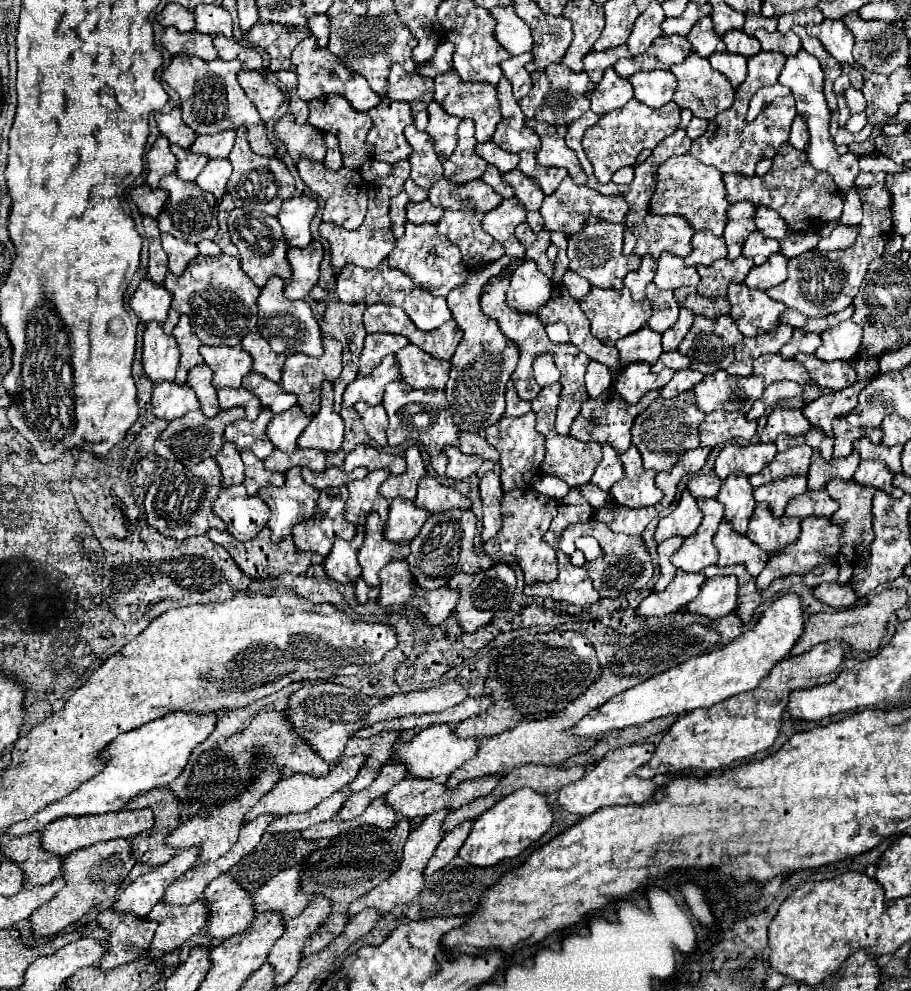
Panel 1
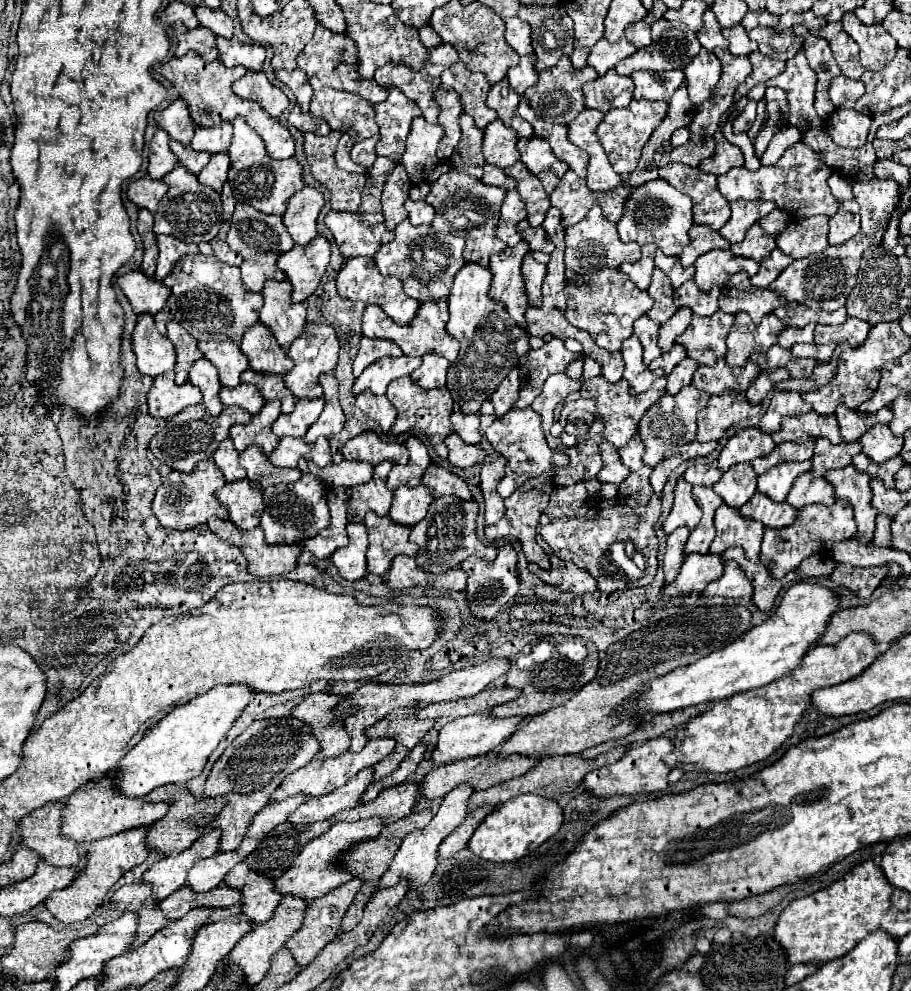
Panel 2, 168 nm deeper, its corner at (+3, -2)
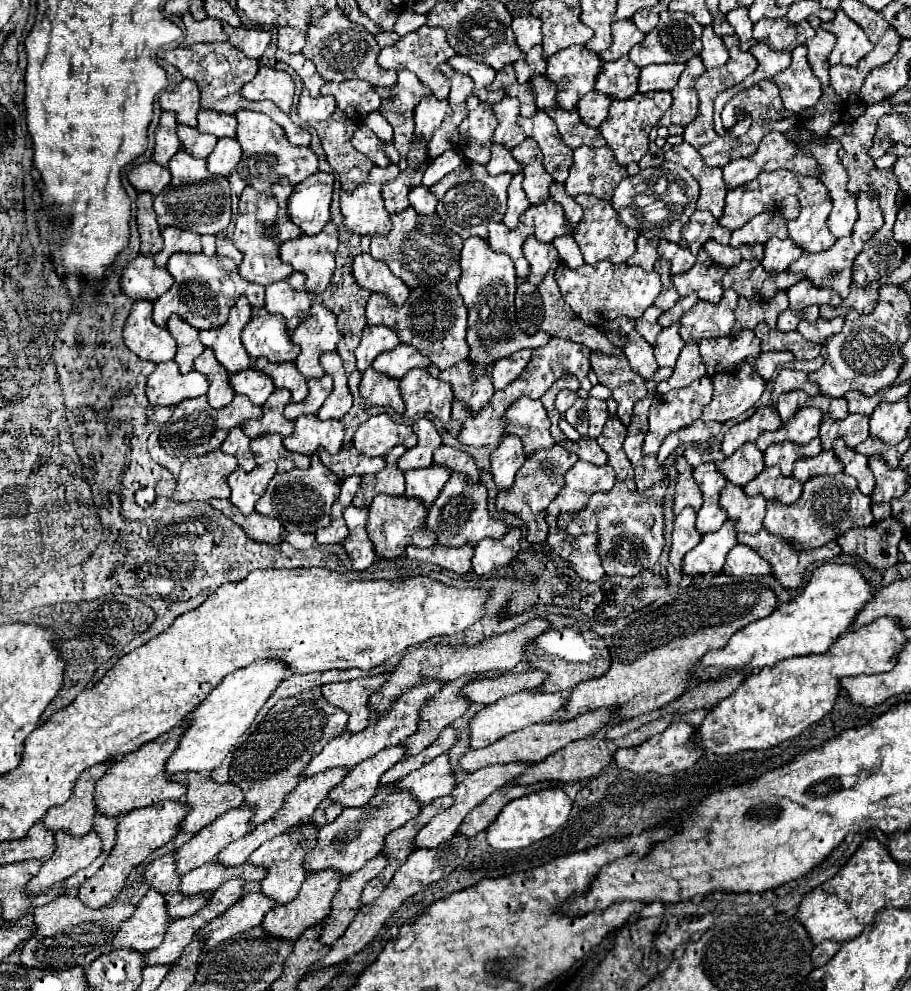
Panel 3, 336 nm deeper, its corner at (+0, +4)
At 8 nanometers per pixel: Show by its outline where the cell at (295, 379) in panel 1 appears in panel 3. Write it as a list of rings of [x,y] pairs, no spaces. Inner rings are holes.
[[[314,302],[306,322],[302,322],[300,328],[292,332],[290,338],[302,350],[300,356],[296,358],[298,372],[306,380],[322,378],[324,370],[320,366],[320,354],[334,352],[340,340],[340,334],[336,328],[336,316],[326,306]]]

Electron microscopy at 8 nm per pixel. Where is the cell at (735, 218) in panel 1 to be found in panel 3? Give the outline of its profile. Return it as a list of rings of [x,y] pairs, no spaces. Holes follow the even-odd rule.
[[[786,170],[764,172],[762,176],[754,178],[754,182],[744,184],[742,188],[728,190],[724,216],[718,222],[720,222],[720,226],[734,232],[736,228],[742,228],[748,220],[752,220],[756,214],[780,208],[780,202],[786,198],[786,194],[796,194],[802,204],[800,216],[796,220],[788,222],[788,236],[792,240],[796,240],[796,244],[804,252],[820,252],[820,250],[830,248],[836,242],[836,238],[828,230],[828,214],[832,210],[832,200],[826,192],[826,186],[818,178],[810,178],[810,176],[802,176],[802,174],[794,174],[794,172],[786,172]]]

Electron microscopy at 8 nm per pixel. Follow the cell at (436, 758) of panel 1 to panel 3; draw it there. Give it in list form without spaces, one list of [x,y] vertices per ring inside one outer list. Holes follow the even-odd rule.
[[[520,692],[520,694],[514,694],[514,696],[506,696],[502,700],[496,700],[494,704],[482,708],[480,712],[476,712],[470,720],[470,748],[484,748],[488,744],[492,744],[494,740],[510,734],[510,732],[516,732],[516,730],[522,730],[526,726],[532,726],[532,724],[540,724],[540,722],[550,722],[554,720],[560,712],[562,712],[562,706],[566,704],[566,696],[564,694],[540,694],[540,692]]]

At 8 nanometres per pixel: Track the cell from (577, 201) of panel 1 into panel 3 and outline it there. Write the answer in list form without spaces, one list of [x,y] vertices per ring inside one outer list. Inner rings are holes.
[[[582,146],[574,152],[570,176],[566,180],[566,194],[576,198],[580,194],[592,194],[600,200],[612,200],[618,184],[628,178],[626,168],[614,160],[614,152],[608,146],[588,148]]]

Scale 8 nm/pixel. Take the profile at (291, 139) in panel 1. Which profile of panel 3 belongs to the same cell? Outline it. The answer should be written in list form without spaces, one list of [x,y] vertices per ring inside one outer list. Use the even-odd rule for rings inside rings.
[[[306,88],[302,90],[300,102],[298,102],[298,116],[302,118],[302,122],[328,120],[334,110],[336,110],[336,104],[334,104],[334,98],[332,96],[310,98],[310,94],[306,92]]]

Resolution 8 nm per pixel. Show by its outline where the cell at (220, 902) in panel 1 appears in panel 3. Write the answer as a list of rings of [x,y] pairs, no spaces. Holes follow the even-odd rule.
[[[302,826],[298,830],[290,830],[288,834],[280,834],[272,840],[264,842],[256,852],[250,854],[248,864],[258,866],[258,868],[266,868],[266,878],[260,882],[260,892],[262,894],[266,894],[268,898],[272,898],[278,904],[288,904],[290,900],[296,898],[296,894],[298,894],[306,874],[308,874],[302,868],[302,856],[314,846],[316,832],[318,832],[318,828],[314,828],[314,826]]]

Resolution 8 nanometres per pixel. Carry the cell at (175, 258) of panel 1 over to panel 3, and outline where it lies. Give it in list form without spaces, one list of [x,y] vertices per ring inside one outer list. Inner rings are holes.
[[[170,226],[170,228],[162,230],[162,238],[164,238],[164,248],[162,248],[160,254],[154,256],[158,268],[164,268],[168,258],[176,252],[202,252],[200,234],[178,230],[178,228]]]

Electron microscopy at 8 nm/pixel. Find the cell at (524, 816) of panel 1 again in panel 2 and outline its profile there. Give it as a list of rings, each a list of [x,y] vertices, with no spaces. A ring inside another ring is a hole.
[[[523,794],[513,800],[507,800],[499,804],[475,830],[475,834],[469,840],[469,848],[473,854],[477,854],[483,860],[491,862],[511,862],[527,852],[535,850],[541,846],[545,840],[549,840],[563,824],[563,808],[543,796],[533,796],[533,794]]]

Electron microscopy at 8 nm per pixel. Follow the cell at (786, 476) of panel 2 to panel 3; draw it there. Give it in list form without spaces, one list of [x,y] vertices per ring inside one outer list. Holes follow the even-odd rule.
[[[814,438],[806,446],[798,444],[774,444],[774,448],[768,448],[764,452],[764,464],[766,466],[778,466],[782,470],[782,476],[792,476],[792,466],[800,458],[814,458],[822,452],[820,438]]]

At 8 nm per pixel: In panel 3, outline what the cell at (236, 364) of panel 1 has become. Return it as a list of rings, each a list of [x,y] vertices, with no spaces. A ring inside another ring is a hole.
[[[242,298],[230,310],[230,318],[222,328],[200,332],[200,342],[214,350],[218,362],[228,370],[228,374],[236,374],[250,368],[250,356],[240,342],[240,334],[248,322],[250,322],[250,304],[246,298]]]

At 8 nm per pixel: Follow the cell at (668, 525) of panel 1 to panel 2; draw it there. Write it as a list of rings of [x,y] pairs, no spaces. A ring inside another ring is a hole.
[[[679,476],[675,486],[675,502],[663,524],[663,530],[665,534],[671,534],[681,526],[687,526],[689,530],[693,530],[699,524],[699,518],[701,518],[701,510],[691,496],[691,484],[685,482],[683,476]]]

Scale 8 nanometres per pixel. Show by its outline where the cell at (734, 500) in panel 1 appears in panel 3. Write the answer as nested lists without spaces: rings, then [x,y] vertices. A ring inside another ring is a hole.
[[[748,444],[746,448],[738,448],[734,456],[726,458],[722,464],[716,466],[728,482],[744,488],[764,470],[764,456],[758,452],[756,444]]]

